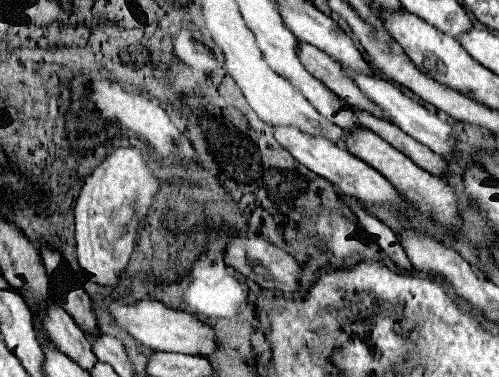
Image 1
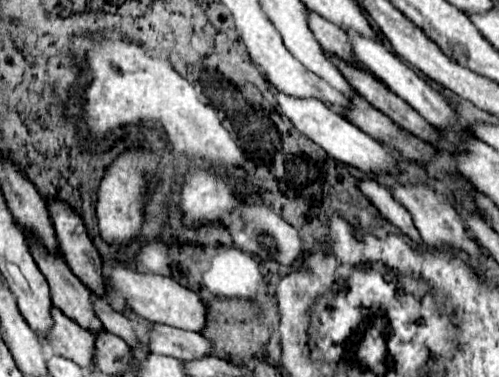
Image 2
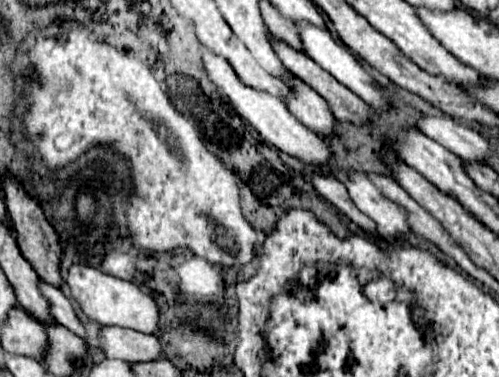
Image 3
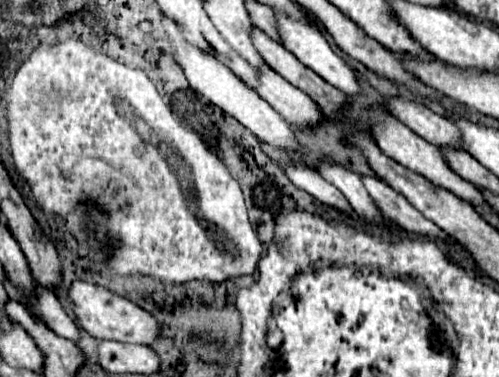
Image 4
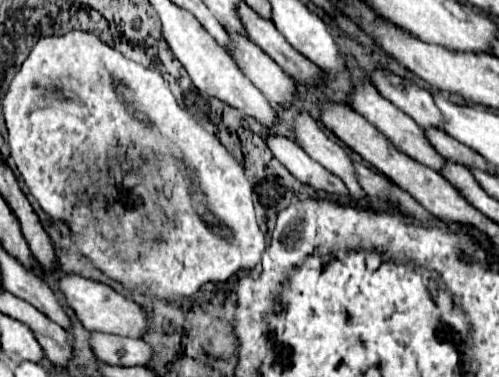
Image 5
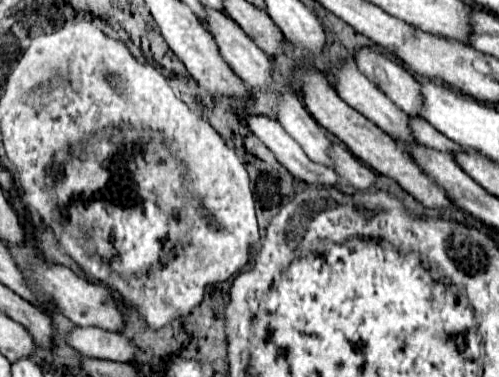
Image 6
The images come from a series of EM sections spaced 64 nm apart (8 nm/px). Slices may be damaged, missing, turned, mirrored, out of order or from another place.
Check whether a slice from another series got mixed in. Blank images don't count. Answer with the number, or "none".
none

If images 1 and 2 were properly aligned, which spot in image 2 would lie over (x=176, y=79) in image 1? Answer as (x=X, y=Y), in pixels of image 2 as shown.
(x=202, y=59)

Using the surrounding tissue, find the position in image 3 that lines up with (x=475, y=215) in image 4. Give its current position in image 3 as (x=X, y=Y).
(x=470, y=209)

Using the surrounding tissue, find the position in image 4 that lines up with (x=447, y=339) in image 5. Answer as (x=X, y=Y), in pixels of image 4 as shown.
(x=440, y=344)

